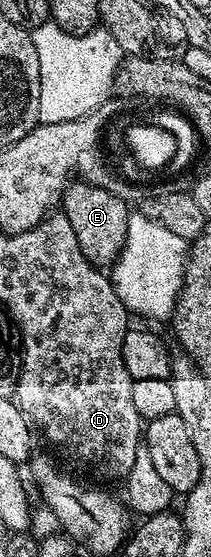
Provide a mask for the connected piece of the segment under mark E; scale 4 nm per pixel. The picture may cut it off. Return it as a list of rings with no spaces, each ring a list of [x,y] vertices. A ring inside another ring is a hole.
[[[80,178],[66,184],[59,204],[67,222],[71,222],[71,230],[75,230],[79,250],[83,250],[83,254],[93,264],[98,266],[112,265],[120,256],[121,251],[125,249],[130,205],[119,199],[108,188],[86,184]]]

